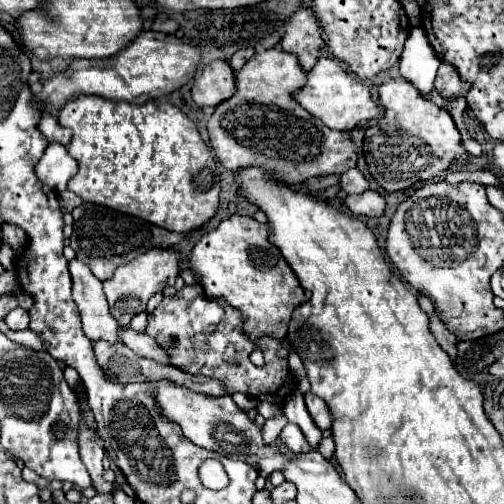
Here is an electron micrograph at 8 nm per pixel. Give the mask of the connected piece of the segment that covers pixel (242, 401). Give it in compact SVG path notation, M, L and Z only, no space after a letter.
M234 393L234 395L232 395L232 401L234 401L240 409L244 409L244 411L254 409L256 403L258 403L254 397L248 397L248 395L244 395L244 393Z

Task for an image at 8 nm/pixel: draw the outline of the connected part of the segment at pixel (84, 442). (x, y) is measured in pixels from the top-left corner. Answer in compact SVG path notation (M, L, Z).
M84 401L79 403L80 413L82 413L82 419L80 419L80 431L78 431L78 443L80 443L80 457L92 477L92 483L96 485L96 491L98 493L110 493L112 491L112 485L106 483L102 479L102 459L104 459L104 447L96 441L96 431L90 429L86 423L84 423L84 411L86 411L86 403Z

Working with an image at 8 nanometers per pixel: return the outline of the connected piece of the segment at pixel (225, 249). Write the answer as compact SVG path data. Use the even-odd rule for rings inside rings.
M234 215L224 219L196 243L190 265L200 277L200 285L208 297L224 297L242 313L242 329L246 337L254 341L264 335L282 339L288 333L292 311L310 299L310 293L300 287L280 251L268 241L268 225L262 225L252 217Z

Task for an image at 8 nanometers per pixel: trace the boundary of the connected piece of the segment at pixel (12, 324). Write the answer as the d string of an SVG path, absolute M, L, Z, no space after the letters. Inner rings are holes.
M14 309L12 313L8 313L6 317L4 317L4 321L6 321L6 325L12 329L12 331L24 331L24 329L28 329L28 323L30 323L30 317L28 317L28 311L24 311L24 309Z

